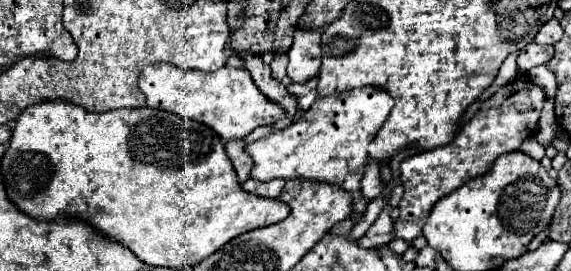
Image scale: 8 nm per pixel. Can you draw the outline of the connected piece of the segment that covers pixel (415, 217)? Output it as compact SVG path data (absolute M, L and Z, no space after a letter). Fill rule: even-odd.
M518 79L502 87L502 91L498 91L496 95L492 95L482 105L482 109L470 119L470 123L462 127L462 131L450 145L406 157L400 165L402 171L400 179L404 181L404 197L400 201L400 219L394 223L396 237L402 237L404 241L412 243L422 233L422 227L434 203L440 197L452 193L470 179L484 175L494 165L496 157L500 157L502 153L518 151L522 141L534 133L544 101L546 95L542 87L534 85L532 81Z

